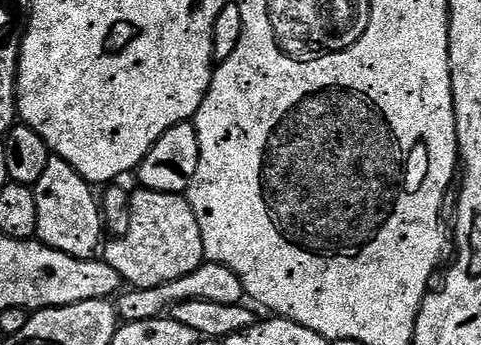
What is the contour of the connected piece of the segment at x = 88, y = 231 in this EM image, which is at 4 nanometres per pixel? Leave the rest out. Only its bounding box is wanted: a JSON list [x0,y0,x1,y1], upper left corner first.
[33,157,105,258]

